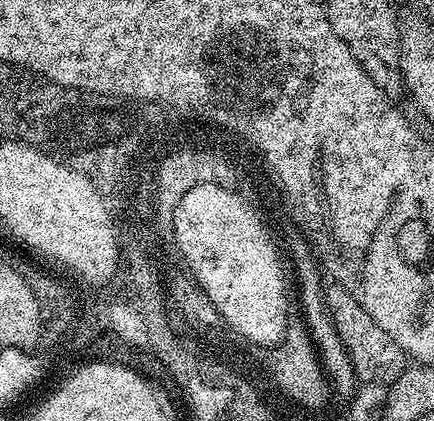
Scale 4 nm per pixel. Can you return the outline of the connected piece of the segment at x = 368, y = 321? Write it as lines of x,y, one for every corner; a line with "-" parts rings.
334,283
328,286
327,301
325,300
327,315
335,325
337,335
341,337
341,343
352,360
353,371
358,380
362,383
390,385
397,379
397,375
401,375
407,368
407,354
401,351
401,347
397,347
397,343
393,343
393,338
373,320
365,307
361,307
361,303
357,303
357,299
353,299
353,295
349,295
349,291
345,291
345,287

